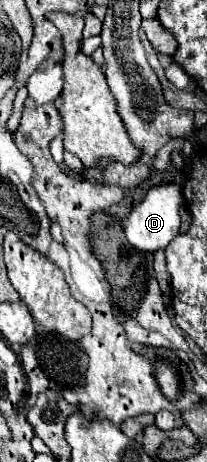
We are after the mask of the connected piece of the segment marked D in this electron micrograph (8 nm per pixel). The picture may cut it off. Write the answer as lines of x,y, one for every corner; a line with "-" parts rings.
158,186
150,188
146,198
132,208
128,218
124,220
124,234
128,242
140,250
140,252
156,252
160,248
166,248
172,238
180,232
180,204
184,202
182,190
176,186

